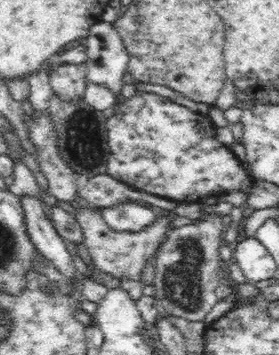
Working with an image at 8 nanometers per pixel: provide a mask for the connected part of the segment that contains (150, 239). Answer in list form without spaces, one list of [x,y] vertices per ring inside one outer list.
[[[71,206],[70,209],[83,230],[83,243],[91,256],[92,265],[99,271],[118,278],[119,281],[125,278],[141,281],[143,268],[149,263],[147,259],[157,253],[161,241],[167,235],[167,230],[177,216],[171,212],[165,216],[156,217],[149,227],[145,227],[141,231],[113,231],[99,212],[78,206]]]

